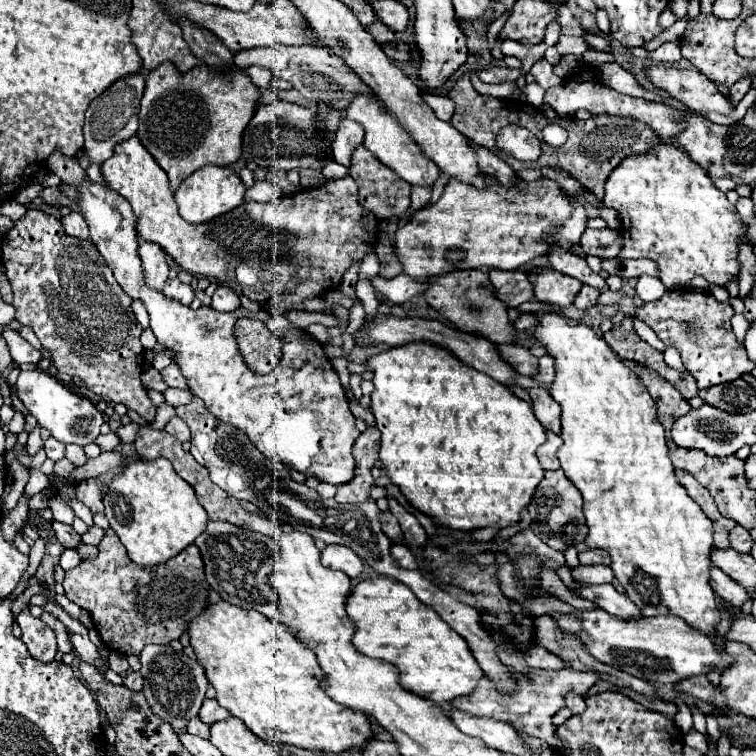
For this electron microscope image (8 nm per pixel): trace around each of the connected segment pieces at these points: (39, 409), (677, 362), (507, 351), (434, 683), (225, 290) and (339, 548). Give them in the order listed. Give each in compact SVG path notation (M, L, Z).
M20 371L20 377L16 381L18 387L18 399L26 405L30 415L38 419L38 423L46 429L50 429L52 437L56 437L62 443L76 443L76 445L90 445L100 435L100 427L104 423L102 413L96 409L96 405L72 393L66 385L62 385L56 377L44 373L44 371Z
M666 347L663 355L664 361L668 366L679 371L685 370L680 354L674 347Z
M498 345L500 355L508 361L520 375L534 377L538 373L538 359L522 345Z
M374 577L374 579L360 581L352 589L352 593L346 601L346 613L354 625L354 635L352 635L354 647L368 657L374 657L374 659L394 665L400 671L400 685L418 697L424 697L424 699L444 705L444 703L452 701L454 697L472 693L476 689L478 681L484 677L484 671L480 669L478 661L470 653L464 637L454 633L454 629L450 629L450 625L432 607L424 605L408 589L408 585L404 585L396 579Z
M218 287L212 295L212 309L216 311L234 311L240 307L238 295L230 287Z
M328 545L322 551L322 565L328 569L344 571L348 577L358 577L364 569L362 559L346 545Z

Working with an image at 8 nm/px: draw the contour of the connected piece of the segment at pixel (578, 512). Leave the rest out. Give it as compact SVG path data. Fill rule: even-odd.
M562 469L556 471L546 471L544 479L540 481L540 485L536 487L536 493L528 505L530 517L532 517L532 529L534 533L548 543L550 547L564 551L570 545L576 545L580 541L584 541L588 527L582 515L582 497L580 491L568 481L568 477L564 475Z

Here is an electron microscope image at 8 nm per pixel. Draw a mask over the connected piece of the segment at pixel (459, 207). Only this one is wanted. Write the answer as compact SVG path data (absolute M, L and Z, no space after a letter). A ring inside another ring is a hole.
M488 177L488 189L484 191L452 179L444 187L444 193L436 203L416 211L414 217L396 231L394 255L402 263L402 271L416 281L426 281L430 277L464 271L464 269L478 269L478 267L518 269L520 265L528 263L532 257L546 254L540 253L537 242L539 240L536 239L542 239L542 235L551 235L557 243L570 249L580 241L586 229L586 221L588 221L588 213L584 205L564 195L560 187L550 179L524 183L520 185L520 189L516 189L516 193L512 193L512 189L504 189L496 185L496 179L492 177Z

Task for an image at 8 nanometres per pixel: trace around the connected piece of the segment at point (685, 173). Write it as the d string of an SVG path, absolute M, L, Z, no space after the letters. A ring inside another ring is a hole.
M654 143L642 155L630 155L618 163L618 167L606 179L606 207L614 207L620 213L622 251L620 257L640 259L648 257L658 263L660 279L668 289L684 287L694 275L702 275L708 283L726 285L730 277L738 275L738 237L746 237L746 227L740 221L736 207L730 205L726 195L712 183L706 169L694 163L684 151L672 143Z

